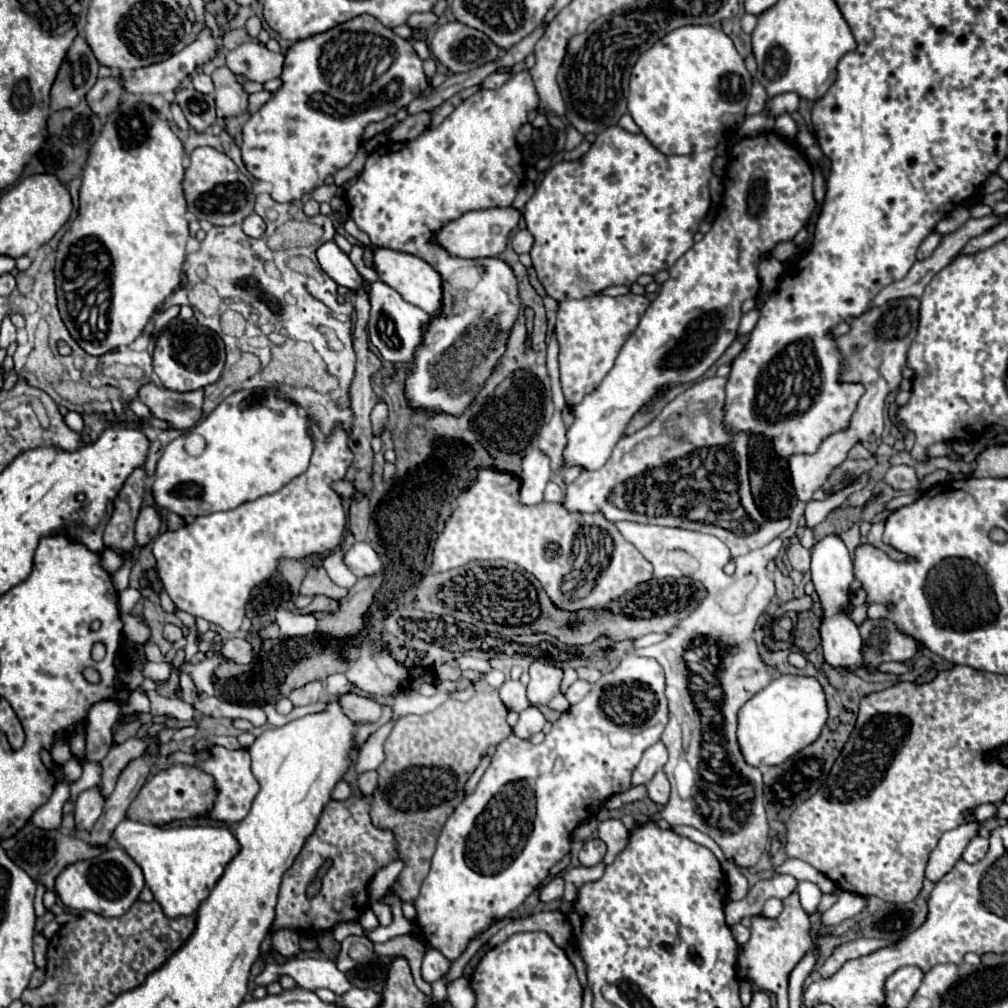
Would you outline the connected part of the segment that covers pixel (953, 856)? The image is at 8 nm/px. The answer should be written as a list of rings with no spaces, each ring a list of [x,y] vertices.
[[[968,823],[968,825],[960,825],[952,831],[946,831],[940,841],[938,847],[930,853],[928,863],[926,863],[926,879],[930,881],[938,881],[942,879],[952,867],[954,863],[962,857],[968,841],[976,835],[978,831],[978,823]]]

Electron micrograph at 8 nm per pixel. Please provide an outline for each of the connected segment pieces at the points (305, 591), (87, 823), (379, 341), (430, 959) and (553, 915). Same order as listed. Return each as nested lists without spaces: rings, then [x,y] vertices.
[[[314,565],[308,569],[306,577],[304,577],[304,583],[302,583],[302,589],[300,589],[302,595],[328,595],[328,597],[344,597],[346,595],[346,589],[342,587],[336,587],[326,571],[322,569],[322,565]]]
[[[94,785],[94,787],[90,787],[78,795],[74,819],[78,821],[80,831],[92,829],[92,825],[96,823],[96,819],[104,811],[104,803],[106,803],[106,797],[102,795],[102,789],[98,785]]]
[[[384,281],[370,283],[370,321],[368,321],[368,337],[380,355],[386,361],[394,363],[410,363],[414,349],[422,343],[422,327],[428,323],[428,313],[420,307],[402,299],[398,291],[392,291]]]
[[[436,949],[426,951],[424,961],[422,961],[422,979],[428,983],[434,983],[442,975],[446,975],[450,969],[450,961]]]
[[[540,911],[540,913],[532,913],[528,917],[510,921],[506,927],[502,927],[496,935],[490,937],[488,945],[496,947],[496,945],[504,943],[510,935],[520,933],[520,931],[546,931],[554,939],[554,943],[560,947],[564,947],[572,937],[572,927],[560,911]]]

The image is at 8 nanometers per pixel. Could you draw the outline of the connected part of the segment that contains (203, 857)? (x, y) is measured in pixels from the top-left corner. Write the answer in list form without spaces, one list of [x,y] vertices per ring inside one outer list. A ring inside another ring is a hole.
[[[124,819],[120,827],[112,831],[112,839],[120,843],[120,847],[132,859],[136,859],[144,871],[146,885],[154,893],[154,899],[162,905],[164,911],[170,911],[170,917],[196,913],[200,903],[208,897],[210,887],[220,881],[226,865],[240,851],[240,843],[226,827],[210,825],[160,829],[154,825]]]

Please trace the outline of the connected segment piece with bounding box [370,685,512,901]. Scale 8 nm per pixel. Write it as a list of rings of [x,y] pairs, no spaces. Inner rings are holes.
[[[480,685],[476,695],[462,703],[462,701],[446,701],[438,709],[426,715],[406,715],[400,717],[388,735],[384,743],[384,753],[386,759],[378,767],[378,789],[372,795],[372,809],[370,817],[372,823],[380,829],[392,829],[396,839],[398,839],[398,849],[400,849],[400,859],[404,861],[404,869],[398,877],[398,895],[402,901],[414,901],[418,897],[420,885],[426,879],[426,871],[430,867],[436,839],[448,819],[448,815],[460,805],[462,801],[462,791],[464,783],[472,775],[472,771],[478,767],[482,755],[494,753],[498,743],[504,741],[510,733],[512,727],[506,723],[506,713],[508,709],[498,697],[498,691],[492,689],[490,685]]]

